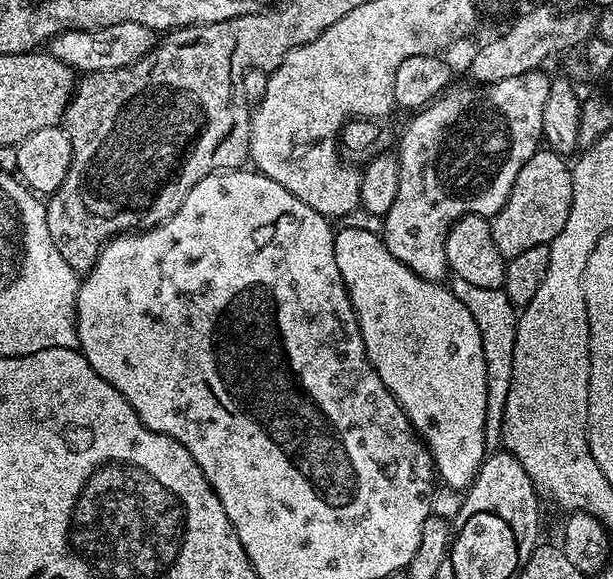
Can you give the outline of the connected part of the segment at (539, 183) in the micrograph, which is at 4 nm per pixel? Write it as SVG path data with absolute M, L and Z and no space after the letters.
M551 148L538 149L531 158L516 172L516 180L512 184L512 192L508 192L508 200L500 212L489 219L492 240L502 257L509 260L520 256L527 248L536 248L536 244L549 244L556 236L560 236L560 228L564 228L568 220L568 212L572 212L572 176L571 163L562 154Z

